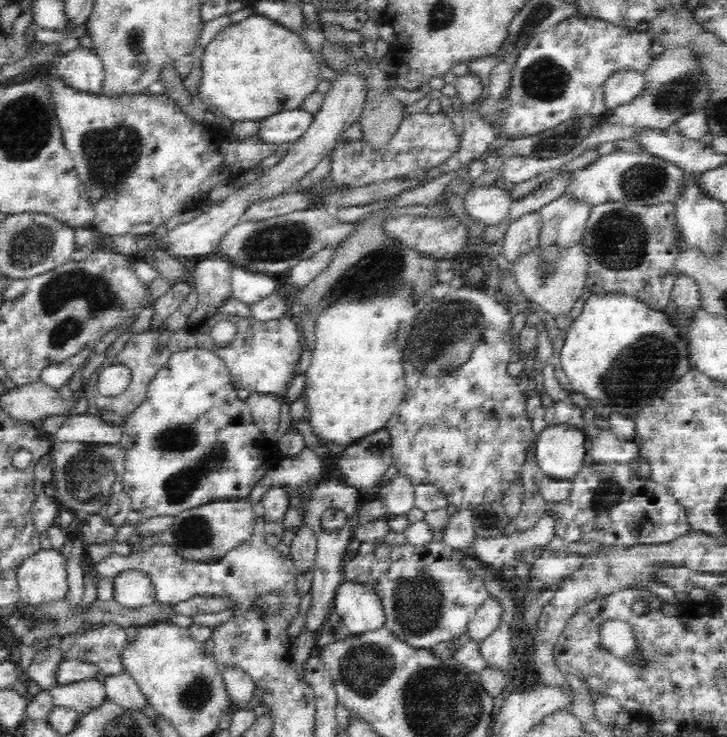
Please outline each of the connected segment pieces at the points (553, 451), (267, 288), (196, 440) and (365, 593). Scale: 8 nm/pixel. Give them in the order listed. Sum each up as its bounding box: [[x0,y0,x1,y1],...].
[[532,424,588,481],[233,267,276,308],[119,349,278,518],[332,582,385,635]]

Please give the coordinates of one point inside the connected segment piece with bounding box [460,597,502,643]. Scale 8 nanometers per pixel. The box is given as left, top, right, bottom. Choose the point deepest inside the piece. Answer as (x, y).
(482, 624)

